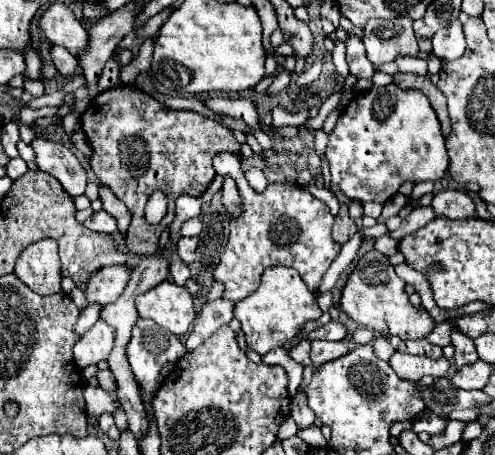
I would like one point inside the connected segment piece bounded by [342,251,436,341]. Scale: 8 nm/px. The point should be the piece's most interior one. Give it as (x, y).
(374, 296)

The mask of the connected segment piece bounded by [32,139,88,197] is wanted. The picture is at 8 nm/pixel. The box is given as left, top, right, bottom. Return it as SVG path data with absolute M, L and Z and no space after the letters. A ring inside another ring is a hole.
M34 139L32 149L36 153L36 165L56 177L64 191L68 191L72 197L78 197L84 193L88 175L78 159L76 153L72 153L66 145L46 139Z

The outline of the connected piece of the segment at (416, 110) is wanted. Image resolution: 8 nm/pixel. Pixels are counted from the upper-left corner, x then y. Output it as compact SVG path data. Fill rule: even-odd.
M394 83L388 87L372 87L350 101L350 105L338 117L334 131L328 135L326 157L332 175L330 191L334 195L344 195L360 203L374 201L380 205L392 199L404 181L440 181L448 169L444 135L440 133L440 121L430 101L420 91L404 91Z

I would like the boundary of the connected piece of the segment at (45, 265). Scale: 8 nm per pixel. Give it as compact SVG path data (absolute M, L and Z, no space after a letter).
M42 239L28 245L14 267L16 277L38 295L62 293L60 289L60 259L58 245L52 239Z

